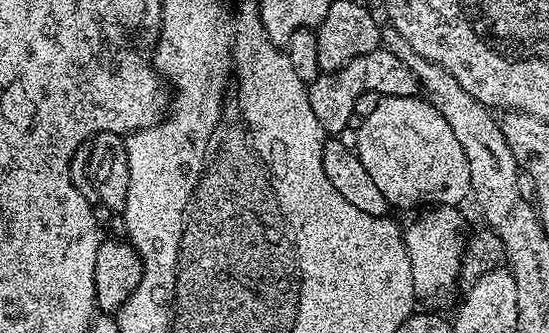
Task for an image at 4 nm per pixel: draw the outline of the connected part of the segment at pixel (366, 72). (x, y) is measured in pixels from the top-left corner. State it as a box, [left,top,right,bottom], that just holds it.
[308,46,420,134]

